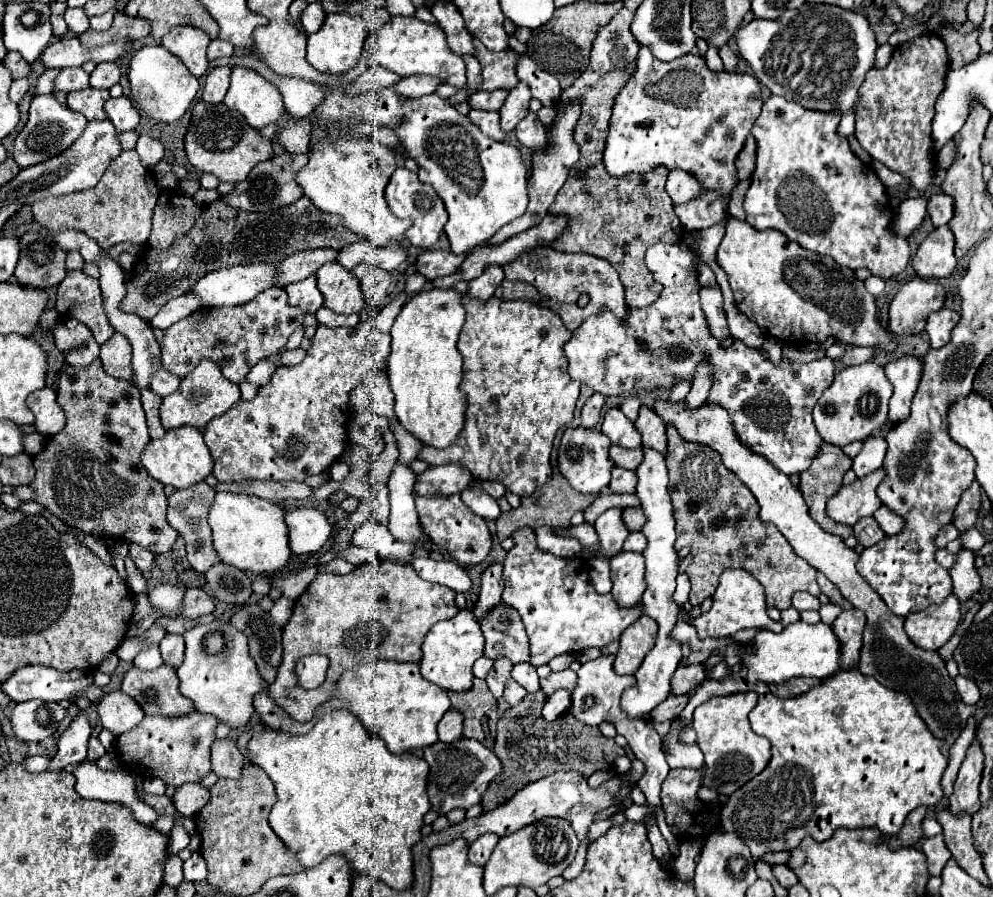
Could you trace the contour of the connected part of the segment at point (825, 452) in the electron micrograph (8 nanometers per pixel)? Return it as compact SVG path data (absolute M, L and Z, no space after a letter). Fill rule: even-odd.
M823 443L821 449L819 449L819 455L813 459L813 465L801 473L801 483L799 483L799 489L805 497L805 503L809 507L809 515L813 517L813 521L817 521L825 531L829 533L835 533L839 535L841 539L847 539L853 535L853 529L843 525L843 523L835 523L827 511L825 511L825 505L827 505L827 499L831 499L831 495L835 495L835 491L839 491L841 487L841 481L843 481L843 475L851 469L851 459L835 445L827 445Z

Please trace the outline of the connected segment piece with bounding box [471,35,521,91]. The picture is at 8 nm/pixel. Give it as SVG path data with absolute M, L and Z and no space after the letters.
M471 35L471 41L475 43L475 57L481 65L481 83L477 87L477 91L495 91L495 89L505 89L511 91L511 87L515 87L515 83L519 83L517 75L515 75L515 67L519 61L519 53L511 47L495 53L495 51L487 51L483 47L483 43L479 43L479 39L475 39L475 35Z

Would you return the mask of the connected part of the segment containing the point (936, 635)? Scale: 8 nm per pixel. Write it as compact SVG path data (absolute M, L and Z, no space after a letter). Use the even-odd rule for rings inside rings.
M949 595L943 603L909 615L905 619L905 631L917 647L927 651L939 651L955 633L959 621L959 601Z

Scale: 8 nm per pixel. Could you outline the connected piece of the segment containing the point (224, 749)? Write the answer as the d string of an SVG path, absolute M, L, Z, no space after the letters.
M217 739L211 747L211 769L217 777L239 779L243 769L243 755L233 739Z

